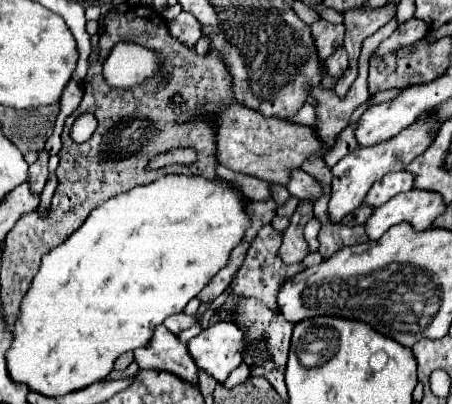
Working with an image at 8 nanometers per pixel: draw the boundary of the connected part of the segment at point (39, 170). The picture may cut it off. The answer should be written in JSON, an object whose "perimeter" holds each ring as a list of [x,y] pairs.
{"perimeter":[[[41,151],[41,153],[39,153],[39,159],[37,159],[37,163],[29,167],[29,179],[27,179],[27,183],[29,183],[29,187],[31,187],[31,193],[33,193],[35,197],[41,197],[41,193],[43,193],[43,187],[45,187],[45,185],[47,185],[47,181],[49,181],[47,159],[49,159],[49,155],[47,155],[45,151]]]}

